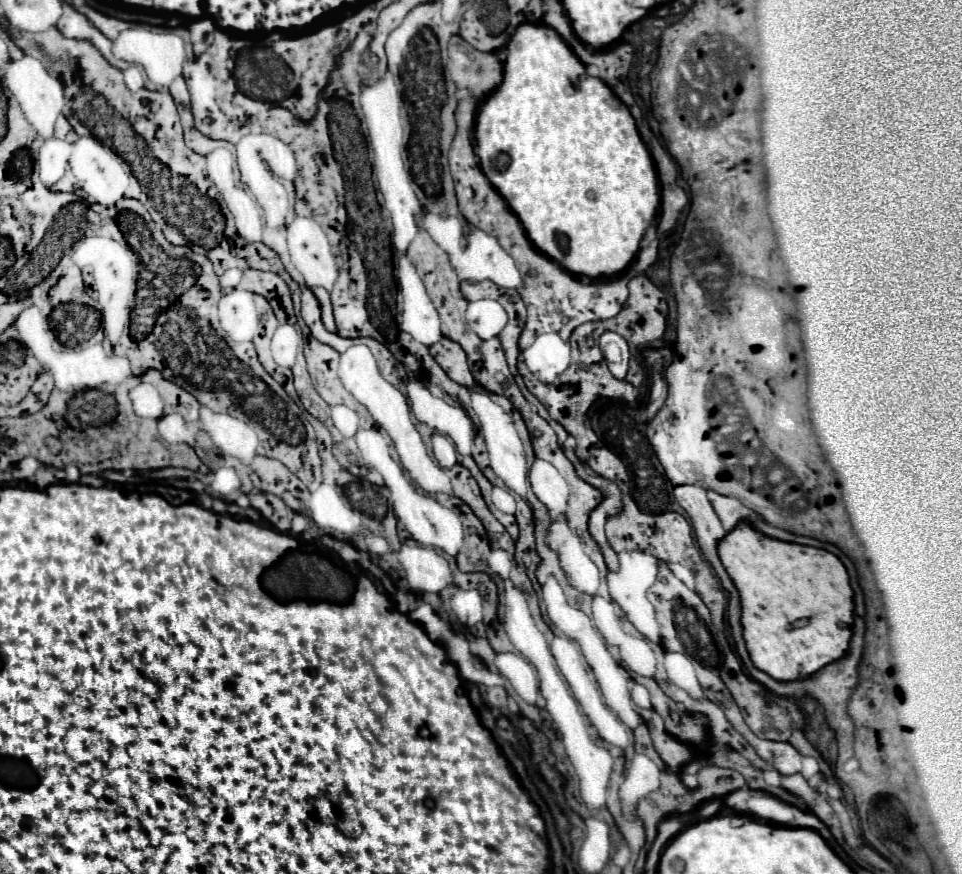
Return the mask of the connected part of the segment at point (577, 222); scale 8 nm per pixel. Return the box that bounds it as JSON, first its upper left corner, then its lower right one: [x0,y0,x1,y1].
[475,24,659,280]

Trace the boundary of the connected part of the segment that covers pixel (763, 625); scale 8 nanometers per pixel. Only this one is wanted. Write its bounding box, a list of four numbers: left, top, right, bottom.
[719,524,855,682]

